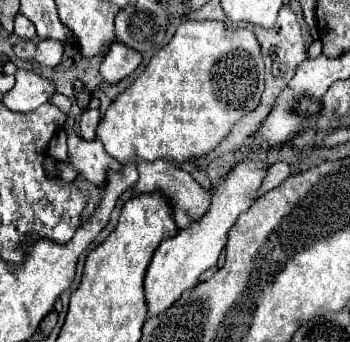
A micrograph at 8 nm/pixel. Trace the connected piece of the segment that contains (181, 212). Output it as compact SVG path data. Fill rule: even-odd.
M139 159L135 165L137 165L137 171L139 171L139 179L137 179L135 187L133 187L135 193L153 193L155 187L157 187L173 203L175 221L177 221L179 229L187 229L191 223L199 221L205 215L205 211L209 209L209 205L211 205L211 189L201 187L189 173L185 173L179 167L175 167L173 163L163 161L163 159L149 163L149 161Z

